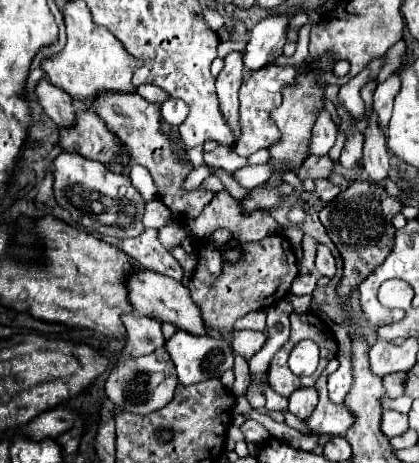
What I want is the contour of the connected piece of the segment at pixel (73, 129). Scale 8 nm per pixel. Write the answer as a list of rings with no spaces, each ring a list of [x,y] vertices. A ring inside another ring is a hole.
[[[80,110],[76,112],[74,124],[60,128],[60,148],[110,164],[114,150],[118,150],[118,138],[106,128],[98,114],[92,110]]]

